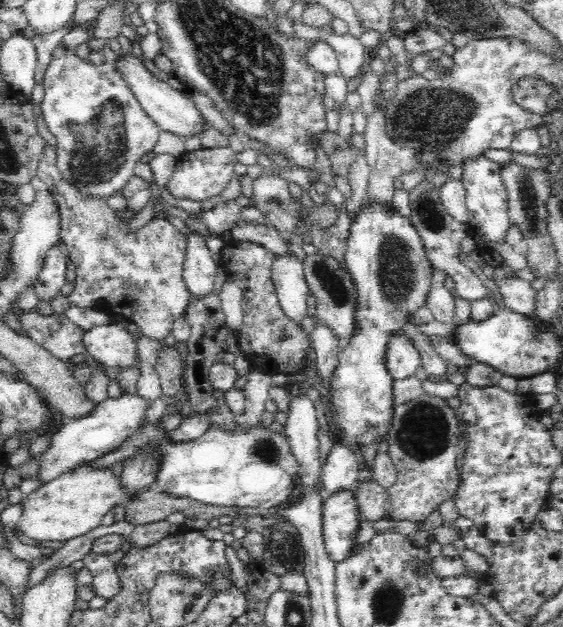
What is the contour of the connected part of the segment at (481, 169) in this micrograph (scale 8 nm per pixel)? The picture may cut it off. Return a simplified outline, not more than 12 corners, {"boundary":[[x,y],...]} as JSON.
{"boundary":[[466,161],[466,225],[488,243],[505,243],[512,224],[502,165]]}

